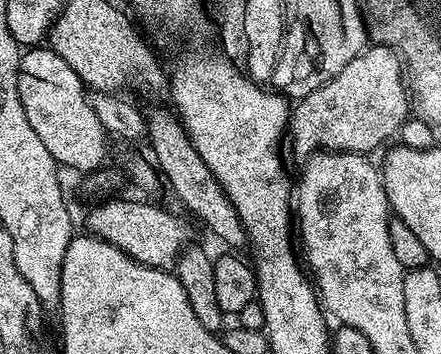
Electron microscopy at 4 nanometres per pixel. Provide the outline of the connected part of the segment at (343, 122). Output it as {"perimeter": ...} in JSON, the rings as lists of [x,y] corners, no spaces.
{"perimeter":[[[369,45],[331,81],[296,100],[287,135],[293,138],[293,151],[300,157],[320,150],[373,153],[384,139],[398,134],[410,115],[411,96],[401,56],[392,47]]]}

